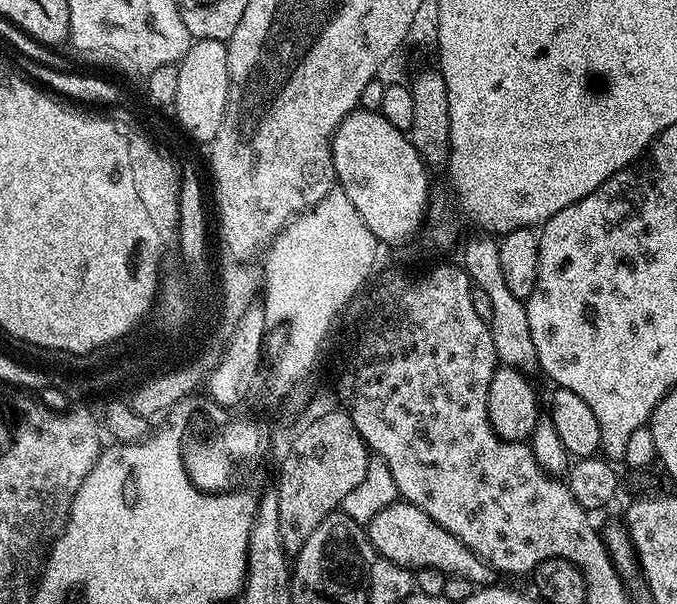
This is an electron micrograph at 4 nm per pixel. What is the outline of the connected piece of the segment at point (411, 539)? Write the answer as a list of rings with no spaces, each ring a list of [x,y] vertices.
[[[395,502],[366,523],[366,531],[374,550],[382,554],[399,568],[415,570],[418,568],[437,568],[448,576],[461,576],[469,579],[476,586],[488,586],[497,579],[498,573],[485,560],[478,559],[472,551],[454,534],[450,534],[430,514],[418,510],[418,506],[407,502]]]

